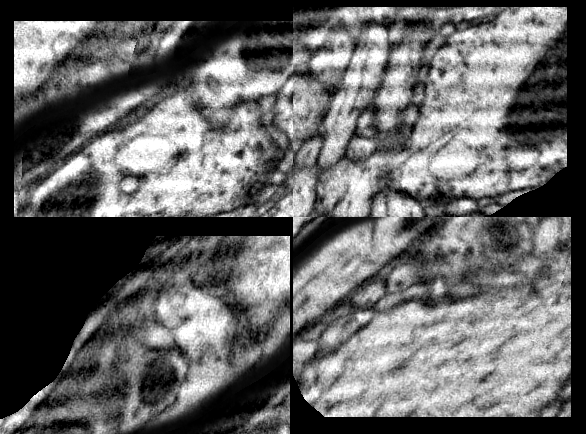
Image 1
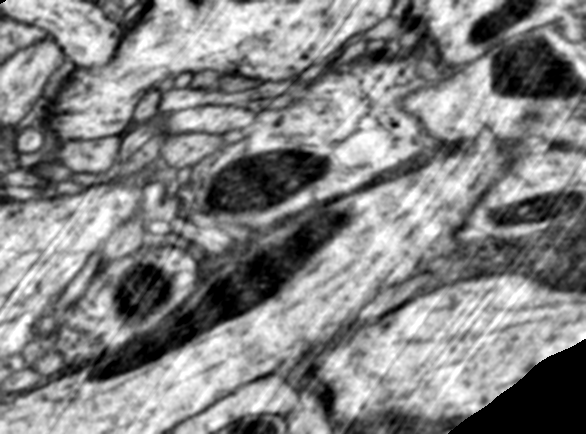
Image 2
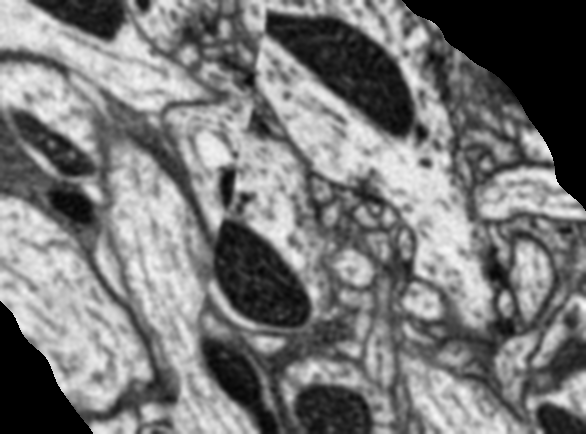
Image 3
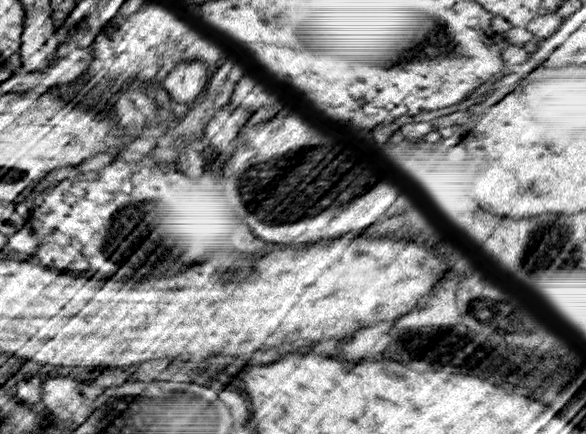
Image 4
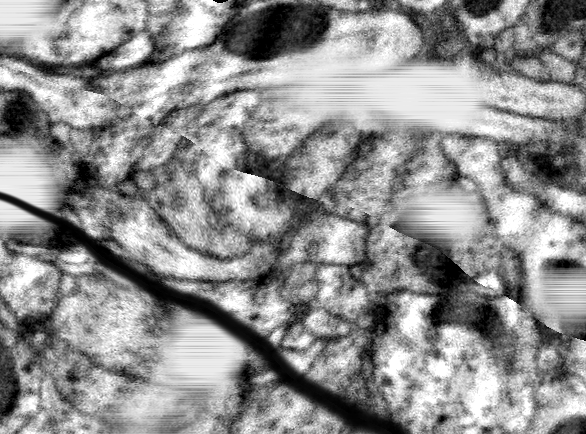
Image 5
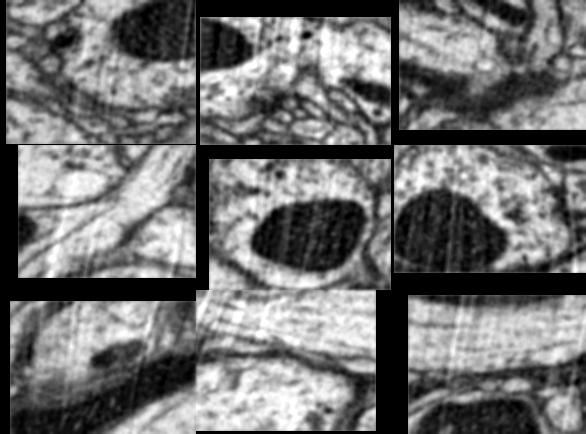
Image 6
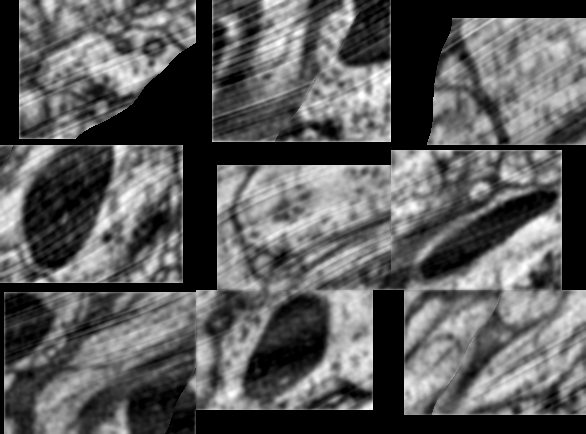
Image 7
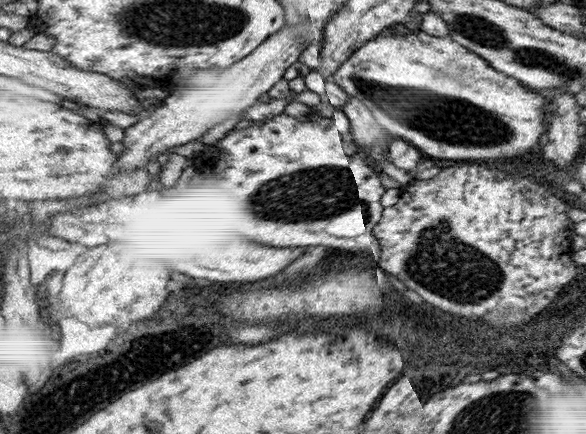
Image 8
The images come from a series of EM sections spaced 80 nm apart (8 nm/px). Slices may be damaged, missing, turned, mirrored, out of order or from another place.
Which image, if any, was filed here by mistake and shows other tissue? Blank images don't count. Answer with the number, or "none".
5

